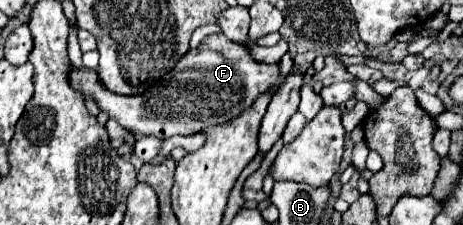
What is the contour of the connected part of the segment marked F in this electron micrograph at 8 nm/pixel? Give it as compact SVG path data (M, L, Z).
M210 35L178 61L178 75L156 83L142 95L108 93L108 89L100 85L96 71L86 67L72 67L68 79L84 99L90 97L96 101L98 107L124 129L130 129L136 135L168 139L172 135L194 135L204 127L224 123L240 115L242 109L250 107L260 93L276 85L278 65L258 63L250 57L246 45L228 41L224 35Z

